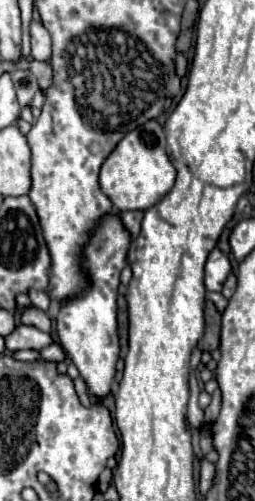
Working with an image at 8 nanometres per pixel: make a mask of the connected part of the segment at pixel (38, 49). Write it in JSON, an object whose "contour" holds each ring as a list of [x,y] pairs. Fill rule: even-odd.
{"contour":[[[36,19],[30,21],[30,45],[32,45],[32,57],[34,59],[50,61],[50,55],[52,55],[52,49],[50,49],[52,47],[50,33]]]}

